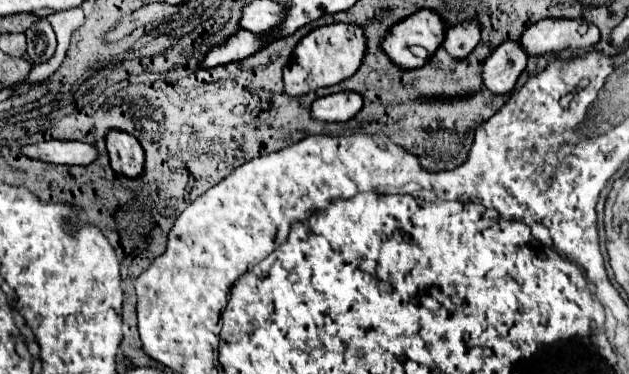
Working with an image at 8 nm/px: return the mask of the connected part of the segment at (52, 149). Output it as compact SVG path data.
M43 140L39 144L27 144L21 148L21 154L53 164L83 164L83 166L91 164L97 158L97 152L91 144L61 140Z

